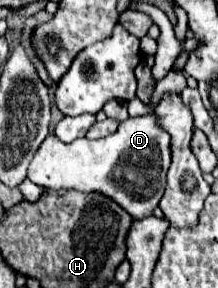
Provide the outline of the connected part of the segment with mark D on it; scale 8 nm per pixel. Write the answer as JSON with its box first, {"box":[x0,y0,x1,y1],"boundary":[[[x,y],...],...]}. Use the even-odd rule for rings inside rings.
{"box":[29,114,171,220],"boundary":[[[147,114],[127,118],[119,124],[117,132],[97,140],[77,138],[67,144],[55,134],[49,134],[29,164],[29,180],[49,190],[103,192],[123,206],[135,220],[143,220],[153,214],[153,208],[161,200],[169,164],[171,136],[161,128],[157,114]],[[101,146],[105,148],[101,150]]]}

